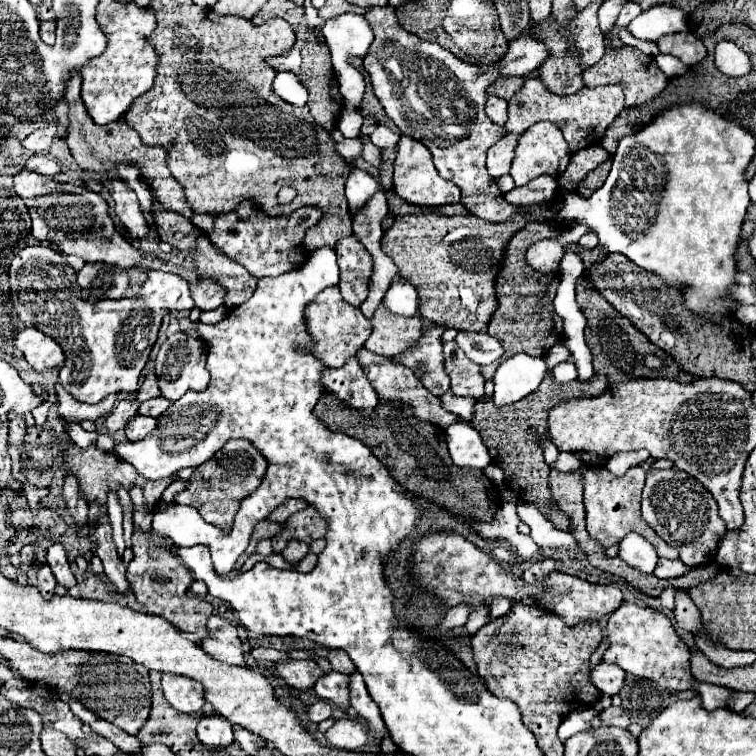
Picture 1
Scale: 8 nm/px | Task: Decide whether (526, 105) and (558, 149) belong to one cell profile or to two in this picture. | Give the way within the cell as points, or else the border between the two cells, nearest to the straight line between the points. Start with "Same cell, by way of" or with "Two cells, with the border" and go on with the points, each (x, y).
Two cells, with the border (509, 174), (520, 137), (532, 125), (540, 121), (551, 121), (562, 130), (571, 153)

